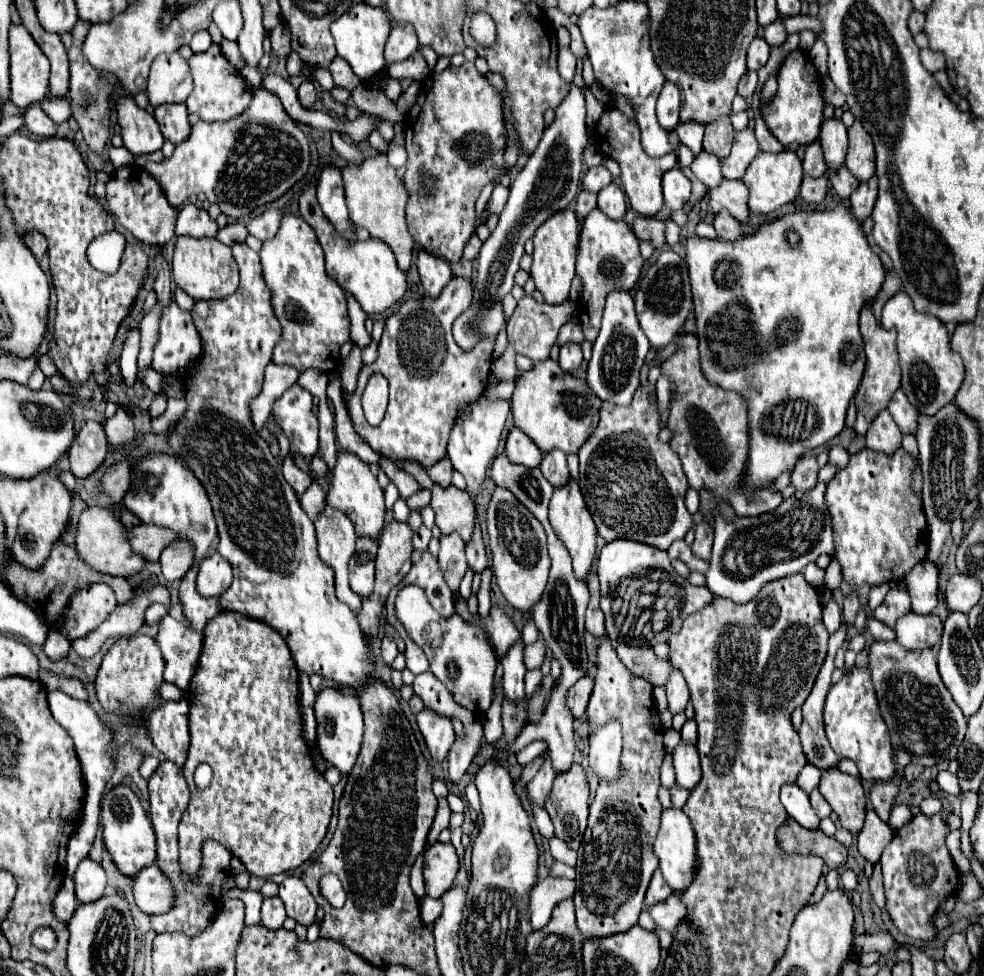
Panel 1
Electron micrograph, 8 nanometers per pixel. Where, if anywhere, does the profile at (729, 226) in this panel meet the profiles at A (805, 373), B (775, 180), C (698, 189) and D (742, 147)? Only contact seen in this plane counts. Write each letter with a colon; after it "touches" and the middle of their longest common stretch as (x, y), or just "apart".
A: touches (730, 239)
B: apart
C: apart
D: apart

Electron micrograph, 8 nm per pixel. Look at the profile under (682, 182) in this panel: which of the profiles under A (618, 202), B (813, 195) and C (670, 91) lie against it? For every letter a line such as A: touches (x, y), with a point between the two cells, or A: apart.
A: apart
B: apart
C: apart

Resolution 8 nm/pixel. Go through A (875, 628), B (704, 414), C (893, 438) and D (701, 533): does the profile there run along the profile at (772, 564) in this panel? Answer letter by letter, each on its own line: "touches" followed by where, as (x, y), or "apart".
A: apart
B: touches (760, 515)
C: apart
D: touches (712, 544)

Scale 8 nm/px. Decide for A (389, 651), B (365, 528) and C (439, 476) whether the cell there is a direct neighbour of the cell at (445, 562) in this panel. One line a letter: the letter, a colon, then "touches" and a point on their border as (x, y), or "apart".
A: apart
B: apart
C: apart

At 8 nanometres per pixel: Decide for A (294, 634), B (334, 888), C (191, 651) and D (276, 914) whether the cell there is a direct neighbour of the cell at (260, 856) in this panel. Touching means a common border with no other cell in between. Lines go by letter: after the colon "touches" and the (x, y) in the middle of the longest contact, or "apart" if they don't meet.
A: touches (272, 629)
B: apart
C: touches (197, 665)
D: apart

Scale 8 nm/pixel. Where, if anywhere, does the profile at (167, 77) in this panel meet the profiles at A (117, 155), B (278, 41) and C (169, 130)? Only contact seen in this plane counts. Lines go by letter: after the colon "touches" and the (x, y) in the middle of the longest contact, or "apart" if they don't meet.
A: apart
B: apart
C: touches (169, 103)

